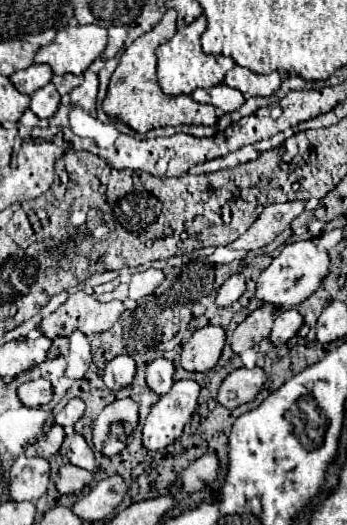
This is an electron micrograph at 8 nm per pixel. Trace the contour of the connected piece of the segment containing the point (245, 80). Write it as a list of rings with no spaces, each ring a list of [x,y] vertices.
[[[235,65],[225,75],[223,83],[233,89],[239,89],[245,97],[269,97],[279,89],[281,75],[277,71],[269,73],[269,75],[257,75],[245,67]]]

